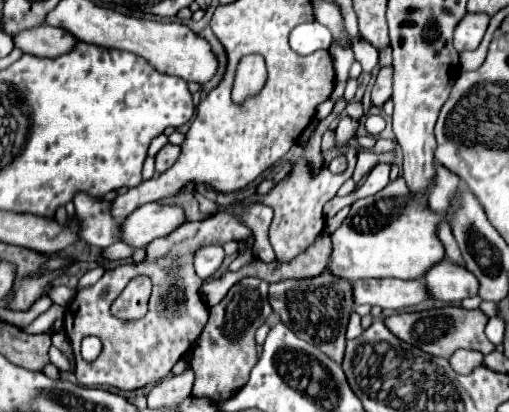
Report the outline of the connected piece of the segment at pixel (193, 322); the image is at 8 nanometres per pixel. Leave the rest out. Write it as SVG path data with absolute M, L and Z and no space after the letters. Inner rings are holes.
M220 212L216 216L210 216L210 218L202 220L202 222L182 224L180 230L174 230L172 236L168 234L166 238L158 238L158 240L154 240L146 246L146 254L148 254L146 262L142 262L142 264L124 264L124 266L118 266L116 270L106 270L106 274L96 284L78 290L76 298L70 302L72 316L66 324L66 336L68 336L68 340L72 344L72 350L74 350L74 356L76 356L76 380L78 380L78 384L86 386L86 388L112 386L112 388L118 388L118 390L138 390L146 384L154 384L154 382L162 380L162 376L166 376L172 370L172 366L192 348L192 344L198 340L198 336L200 336L200 332L202 332L202 328L208 320L208 306L202 302L202 292L200 292L202 280L194 272L192 254L196 252L198 246L204 246L204 244L222 246L228 240L242 240L250 234L252 232L238 218L234 218L228 212ZM136 276L152 278L154 292L150 296L148 312L140 320L116 318L110 312L110 306L120 296L120 292L124 290L124 284L128 284L130 278L136 278ZM86 336L98 336L102 340L102 352L94 362L86 362L80 356L80 342Z

